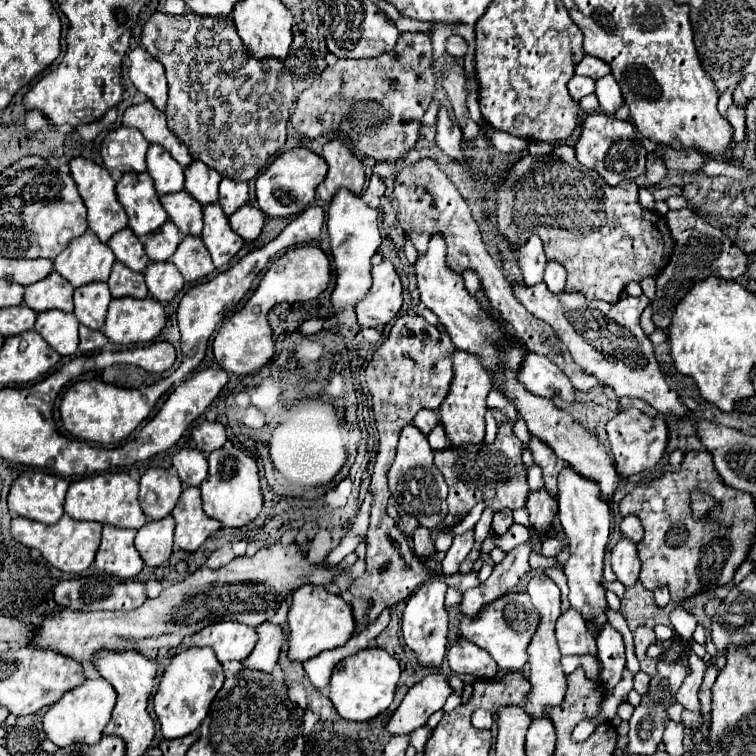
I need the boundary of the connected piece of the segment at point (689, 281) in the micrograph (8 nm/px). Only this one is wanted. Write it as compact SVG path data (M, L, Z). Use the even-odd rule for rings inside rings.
M690 208L682 210L668 210L666 222L672 230L672 236L676 238L676 248L670 256L668 266L662 270L662 274L656 278L656 296L652 300L652 322L660 330L668 330L672 322L672 312L676 310L676 304L684 300L684 296L692 290L694 284L708 276L718 276L720 280L740 280L750 264L750 256L740 252L728 236L708 224L704 218L694 214Z

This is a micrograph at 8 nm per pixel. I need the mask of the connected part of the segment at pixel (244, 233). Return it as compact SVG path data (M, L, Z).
M244 204L240 210L236 210L230 216L230 226L246 242L256 240L260 236L262 226L264 226L264 214L256 206Z

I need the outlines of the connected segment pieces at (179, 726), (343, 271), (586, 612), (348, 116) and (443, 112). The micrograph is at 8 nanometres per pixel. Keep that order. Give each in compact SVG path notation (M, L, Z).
M194 646L176 654L170 666L166 668L166 672L162 674L160 686L154 694L154 712L158 716L164 738L172 740L194 732L206 718L214 696L222 688L222 682L224 682L224 672L212 648Z
M340 188L328 206L328 232L332 258L336 264L336 288L332 292L332 304L336 310L356 306L370 288L370 258L380 246L378 210L370 208L360 196Z
M570 466L558 474L558 490L558 518L566 534L566 546L570 550L570 558L564 564L564 574L570 588L568 600L572 608L582 612L584 620L594 624L594 634L598 634L606 624L608 610L606 590L602 586L602 560L610 536L610 508L608 502L600 498L600 486L592 480L586 480Z
M402 34L392 52L384 52L376 58L338 60L320 72L314 84L298 96L296 108L290 116L294 130L306 138L316 138L324 132L342 132L348 138L352 150L366 156L374 156L378 162L398 162L418 140L420 120L432 102L436 90L436 68L432 66L432 42L428 34Z
M440 106L438 120L436 120L436 144L454 160L462 162L462 152L464 152L464 142L462 142L462 132L460 126L450 118L448 110Z

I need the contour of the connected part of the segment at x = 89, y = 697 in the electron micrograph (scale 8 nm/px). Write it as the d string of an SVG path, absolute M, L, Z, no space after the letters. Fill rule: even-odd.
M104 678L86 680L84 684L68 690L56 704L50 706L50 710L42 718L44 732L56 746L70 746L74 742L96 744L102 738L102 730L110 720L114 704L116 692Z

